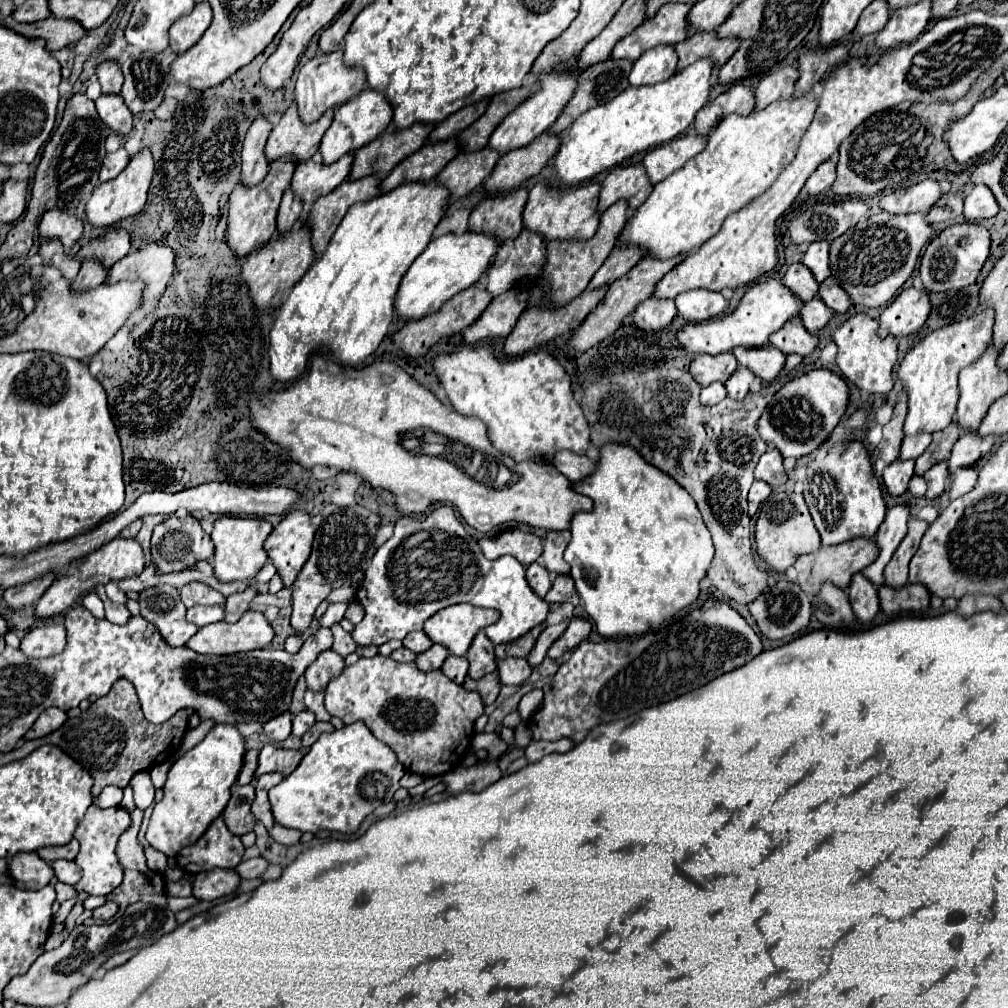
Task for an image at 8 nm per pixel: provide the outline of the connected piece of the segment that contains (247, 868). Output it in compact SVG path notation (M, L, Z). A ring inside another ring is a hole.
M256 857L256 859L248 859L248 861L242 861L238 867L236 867L236 873L242 877L242 879L256 879L264 873L264 869L268 867L268 861L262 859L262 857Z

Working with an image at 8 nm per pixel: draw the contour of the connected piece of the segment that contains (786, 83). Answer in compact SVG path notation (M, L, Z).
M798 65L776 68L764 74L756 89L756 111L768 107L780 97L790 97L794 93L796 79L798 79Z

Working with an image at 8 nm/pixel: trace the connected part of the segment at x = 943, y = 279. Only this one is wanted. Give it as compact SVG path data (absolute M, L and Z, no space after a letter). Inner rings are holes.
M978 223L952 225L940 231L930 241L920 261L920 279L924 289L930 293L940 293L940 291L968 287L972 281L976 281L984 261L988 259L988 253L990 253L990 233L986 227Z

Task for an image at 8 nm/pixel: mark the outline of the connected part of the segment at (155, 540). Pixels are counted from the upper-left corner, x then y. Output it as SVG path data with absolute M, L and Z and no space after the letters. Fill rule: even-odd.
M192 515L186 517L170 517L164 523L154 527L152 533L152 559L160 573L172 573L172 571L184 571L194 567L198 561L206 561L214 555L214 543L210 535L206 535Z

